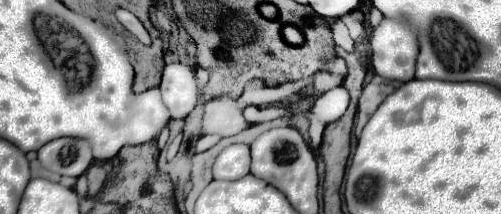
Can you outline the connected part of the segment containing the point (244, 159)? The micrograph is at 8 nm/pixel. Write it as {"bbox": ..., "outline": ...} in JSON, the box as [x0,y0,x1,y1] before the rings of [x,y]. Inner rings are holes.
{"bbox":[213,145,251,179],"outline":[[[229,145],[213,165],[215,179],[241,179],[251,173],[249,145]]]}

